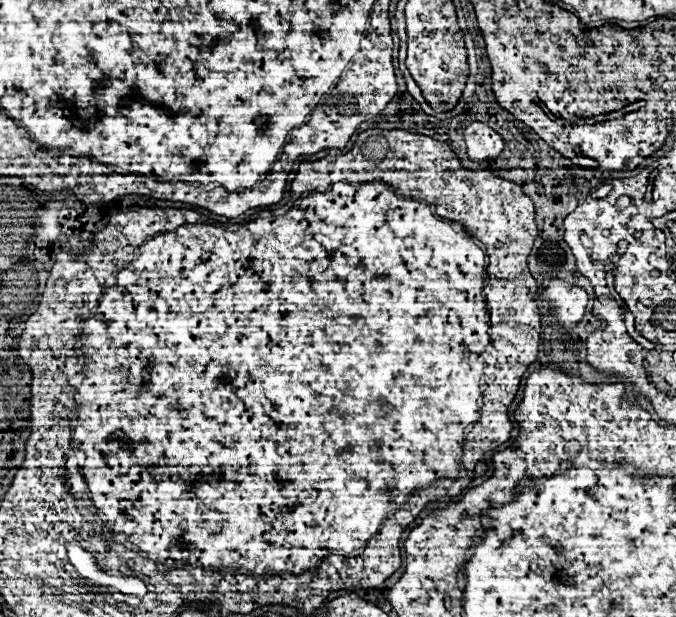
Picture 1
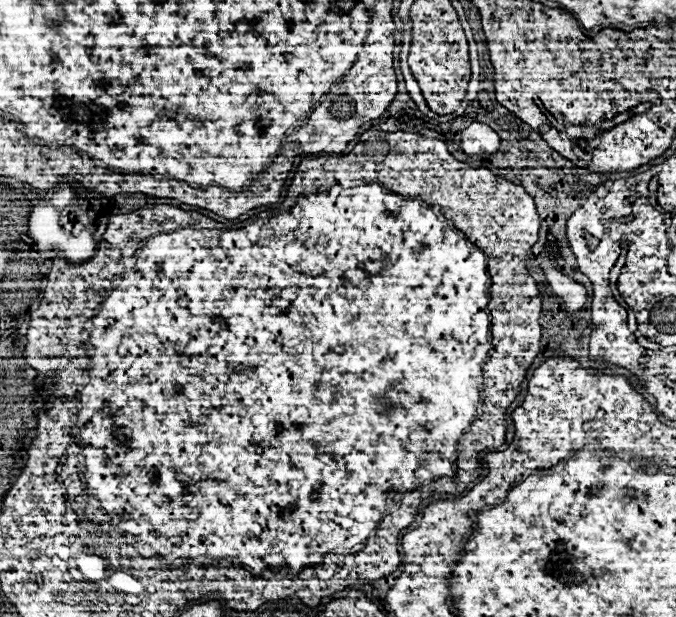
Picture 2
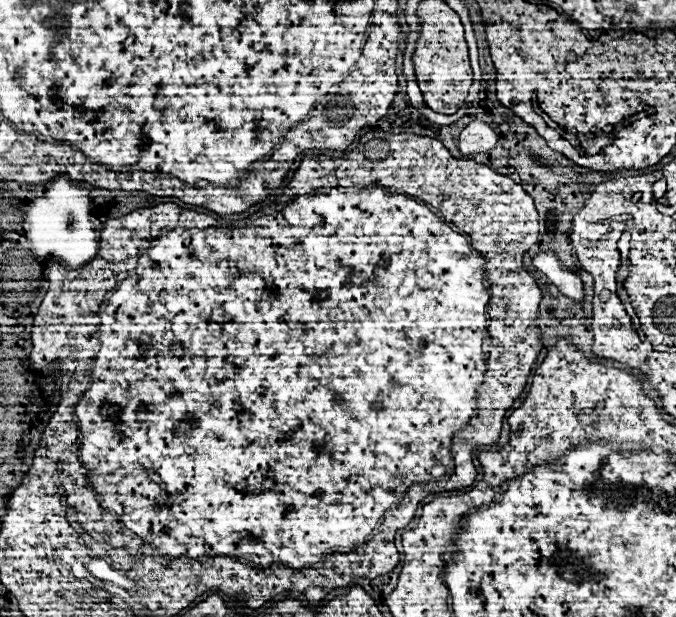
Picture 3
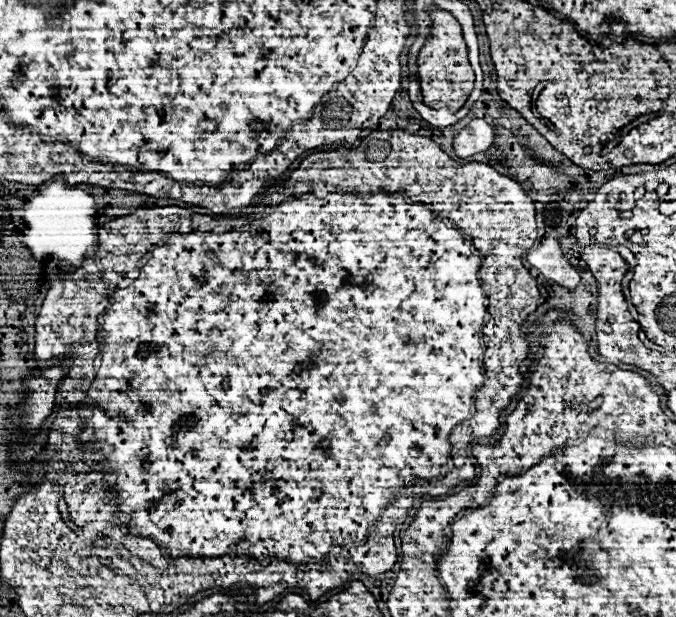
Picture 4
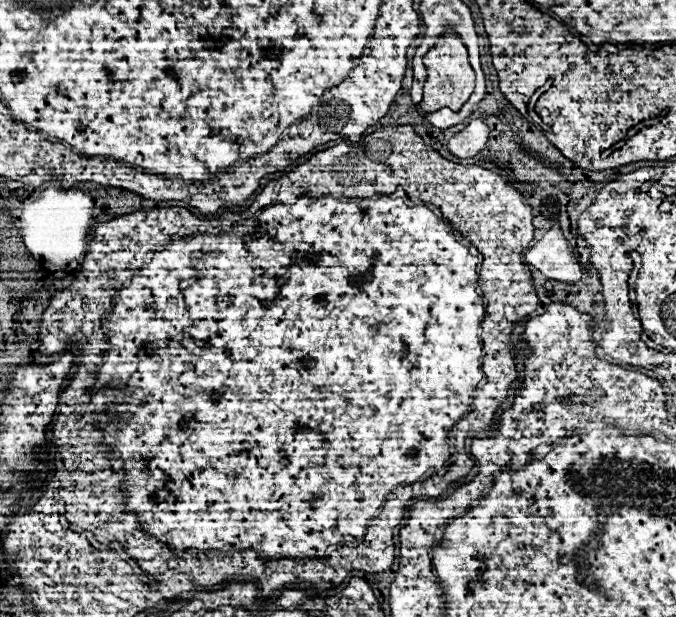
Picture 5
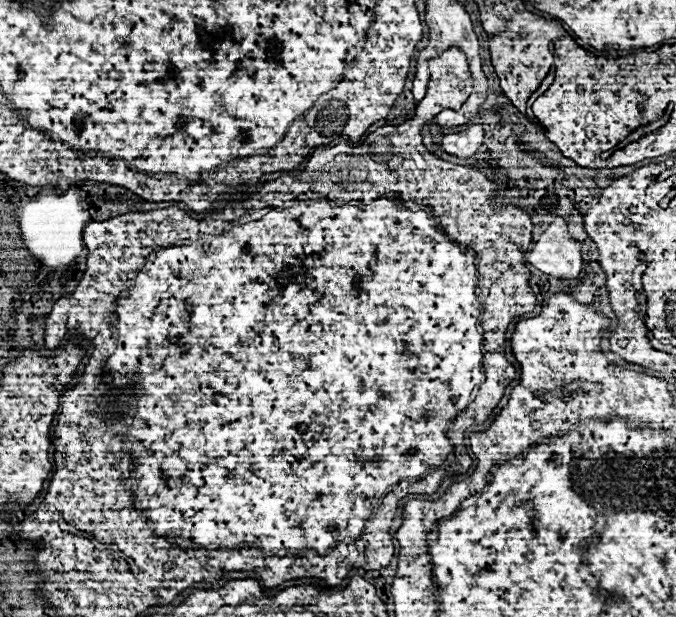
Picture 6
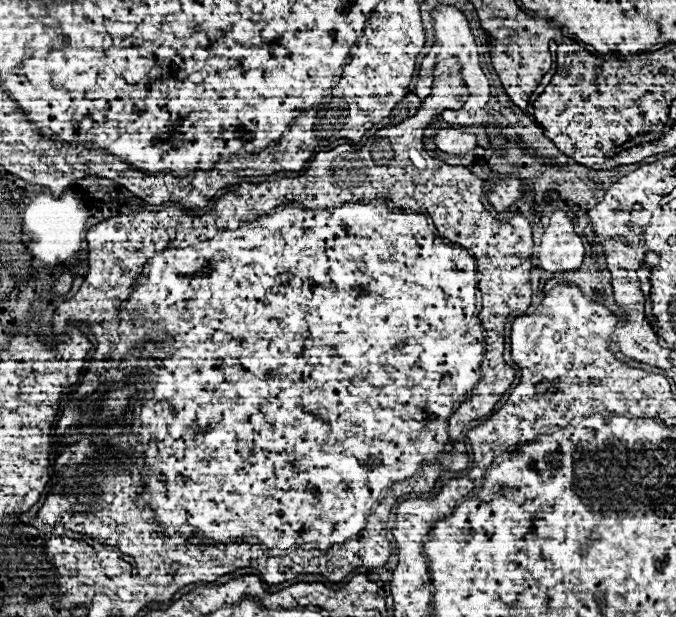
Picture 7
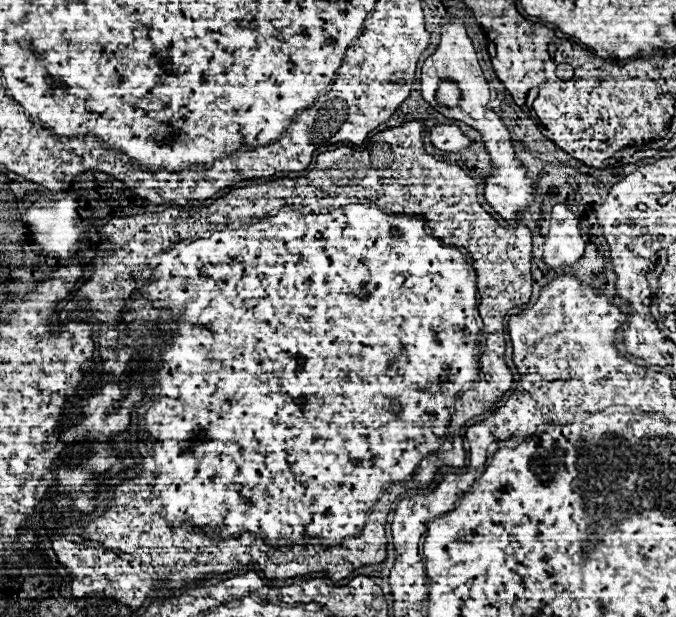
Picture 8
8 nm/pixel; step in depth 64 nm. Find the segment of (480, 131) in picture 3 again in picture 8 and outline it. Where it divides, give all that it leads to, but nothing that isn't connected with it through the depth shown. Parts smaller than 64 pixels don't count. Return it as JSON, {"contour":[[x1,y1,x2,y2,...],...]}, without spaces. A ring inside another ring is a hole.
{"contour":[[434,124,430,128,430,140,436,148,448,152,458,152,470,146,468,136,464,136,456,124]]}

